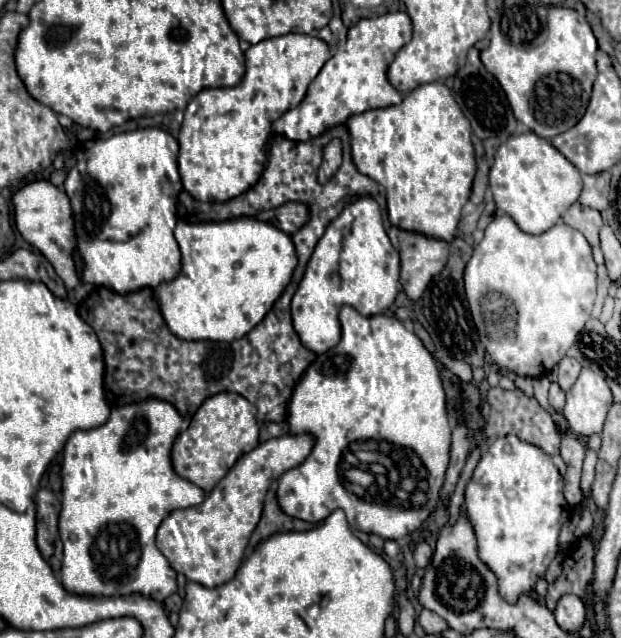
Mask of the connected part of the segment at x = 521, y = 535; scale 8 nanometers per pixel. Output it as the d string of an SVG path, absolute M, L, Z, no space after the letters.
M515 434L493 440L481 454L481 460L465 488L465 514L475 530L477 554L485 566L497 576L499 594L505 602L517 604L521 596L533 596L535 584L545 576L547 566L559 552L561 526L571 516L571 506L563 496L563 476L553 464L551 456L535 444L529 444Z

